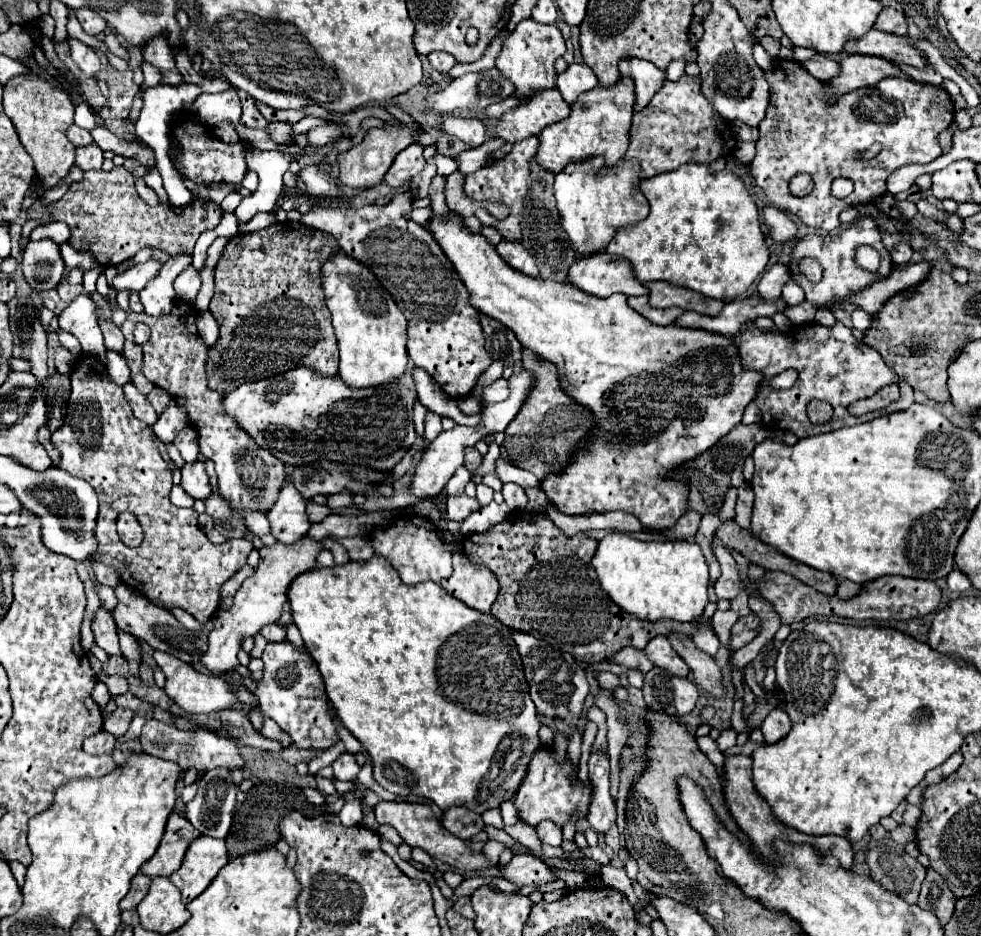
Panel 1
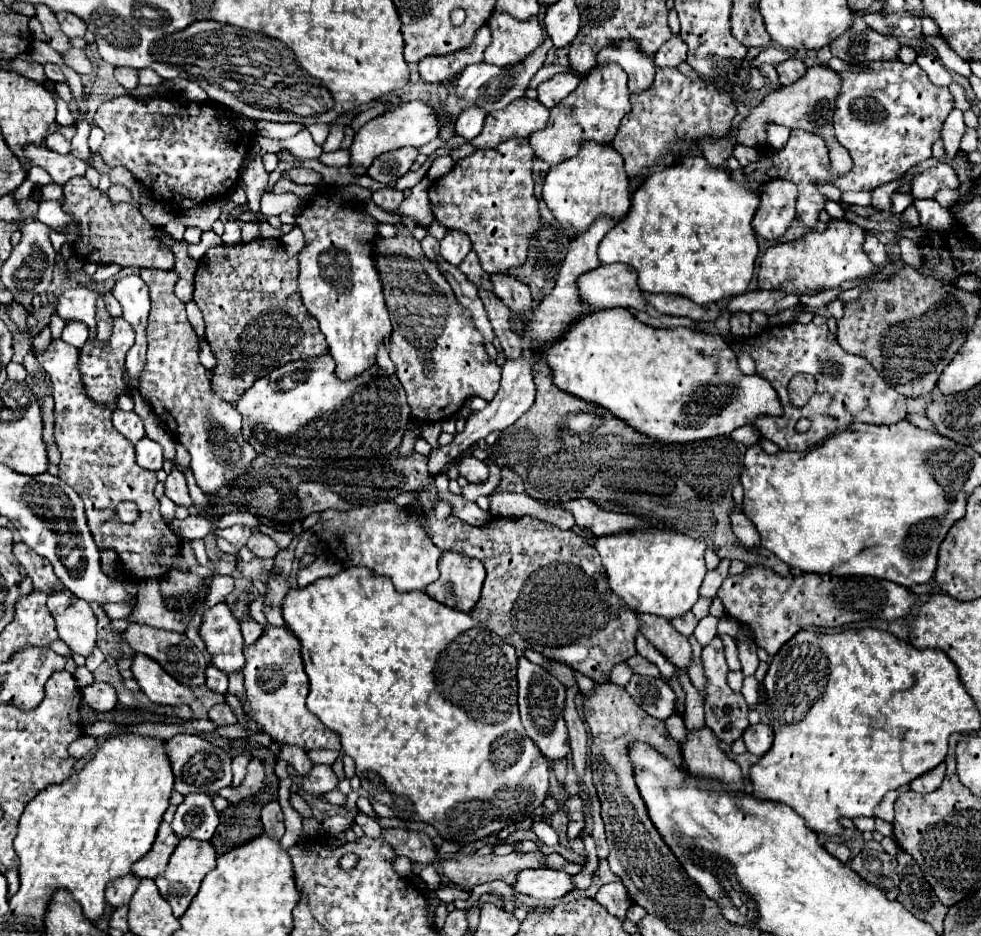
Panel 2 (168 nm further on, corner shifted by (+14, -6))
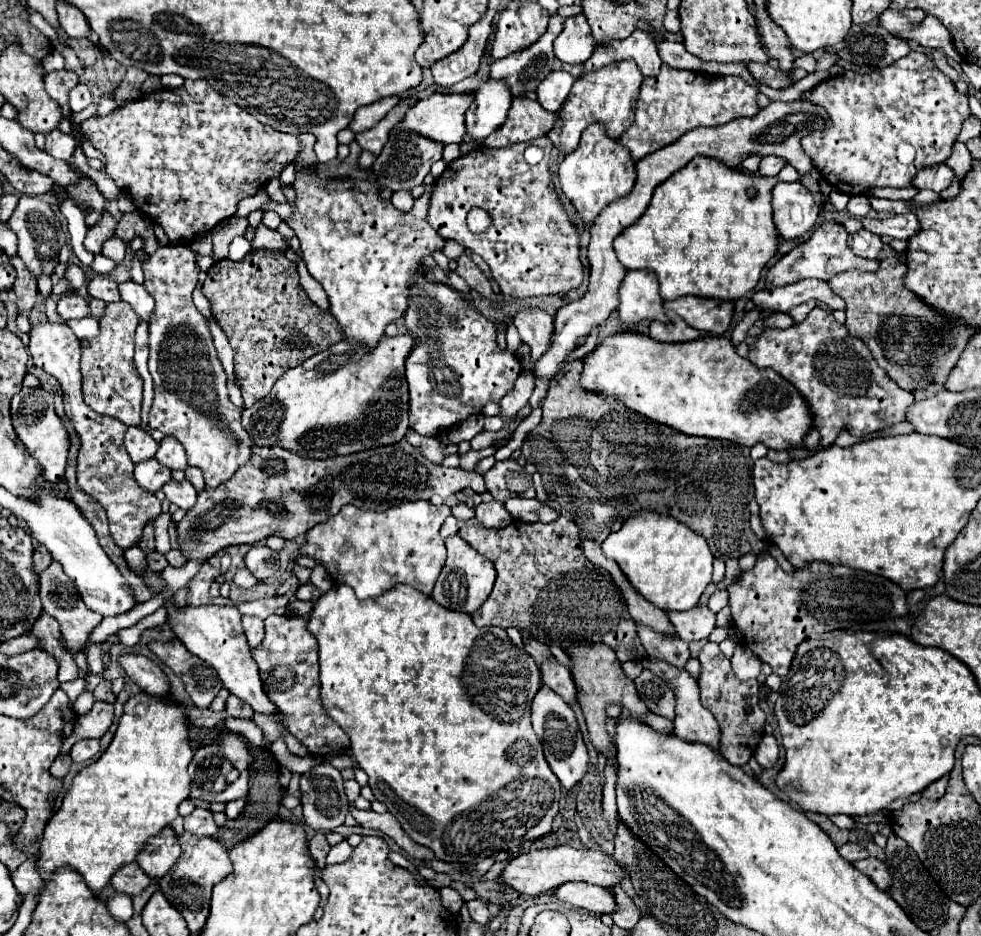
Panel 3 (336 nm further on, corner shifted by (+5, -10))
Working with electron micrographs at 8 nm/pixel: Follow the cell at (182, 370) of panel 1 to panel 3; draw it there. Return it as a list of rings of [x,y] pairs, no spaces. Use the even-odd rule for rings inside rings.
[[[167,245],[159,247],[153,255],[149,255],[143,261],[143,273],[145,273],[145,289],[155,299],[153,319],[149,321],[149,373],[153,377],[153,391],[155,391],[153,405],[149,411],[149,427],[159,429],[165,435],[173,435],[185,447],[187,463],[203,471],[207,483],[205,489],[213,489],[223,481],[227,481],[243,463],[249,461],[253,441],[241,427],[241,411],[229,401],[227,377],[221,367],[221,361],[217,359],[207,319],[197,311],[191,299],[191,293],[197,285],[199,265],[195,253],[189,247]]]

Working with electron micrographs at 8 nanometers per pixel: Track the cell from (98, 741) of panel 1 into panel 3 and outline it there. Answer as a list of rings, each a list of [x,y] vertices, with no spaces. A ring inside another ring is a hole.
[[[85,739],[85,741],[79,741],[73,745],[71,749],[71,759],[75,763],[79,761],[89,761],[95,753],[99,751],[99,741],[97,739]]]

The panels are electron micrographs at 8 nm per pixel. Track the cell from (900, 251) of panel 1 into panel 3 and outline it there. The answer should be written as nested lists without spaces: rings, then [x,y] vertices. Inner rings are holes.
[[[861,229],[853,235],[849,235],[849,247],[853,249],[855,255],[861,255],[861,257],[867,257],[867,259],[877,259],[879,251],[883,247],[883,241],[881,241],[879,235]]]

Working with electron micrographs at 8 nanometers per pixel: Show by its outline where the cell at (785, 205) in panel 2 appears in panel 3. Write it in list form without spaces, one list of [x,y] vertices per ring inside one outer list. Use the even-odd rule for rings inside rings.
[[[799,181],[779,183],[773,189],[773,209],[781,239],[801,237],[817,221],[815,197]]]

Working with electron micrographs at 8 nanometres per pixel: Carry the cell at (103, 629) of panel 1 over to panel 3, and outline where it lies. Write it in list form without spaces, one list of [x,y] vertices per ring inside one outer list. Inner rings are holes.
[[[51,561],[51,567],[39,573],[39,597],[41,597],[41,603],[43,603],[43,611],[59,621],[61,635],[65,637],[67,645],[73,651],[79,651],[87,643],[89,633],[103,619],[101,615],[89,611],[89,607],[85,607],[85,603],[81,603],[81,595],[77,595],[77,589],[73,587],[71,579],[63,573],[63,567],[57,561]]]

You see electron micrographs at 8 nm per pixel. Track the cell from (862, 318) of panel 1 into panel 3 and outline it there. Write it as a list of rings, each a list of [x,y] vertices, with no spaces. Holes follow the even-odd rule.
[[[799,279],[797,283],[791,283],[785,287],[763,289],[753,295],[755,305],[763,309],[775,309],[775,311],[789,311],[791,307],[797,307],[811,299],[815,301],[819,299],[821,303],[829,305],[831,311],[845,309],[843,299],[833,295],[829,283],[821,283],[819,279]]]

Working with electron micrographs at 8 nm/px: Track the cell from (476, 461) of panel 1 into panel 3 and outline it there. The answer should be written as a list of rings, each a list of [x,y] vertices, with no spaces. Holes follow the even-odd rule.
[[[517,459],[497,461],[491,471],[483,475],[487,491],[495,501],[505,501],[509,497],[527,497],[537,499],[537,491],[531,475],[517,463]]]

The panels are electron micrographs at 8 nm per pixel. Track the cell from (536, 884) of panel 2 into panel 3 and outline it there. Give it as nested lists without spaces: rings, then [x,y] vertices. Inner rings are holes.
[[[565,883],[555,889],[555,897],[567,905],[587,909],[597,915],[611,915],[617,909],[615,895],[589,883]]]

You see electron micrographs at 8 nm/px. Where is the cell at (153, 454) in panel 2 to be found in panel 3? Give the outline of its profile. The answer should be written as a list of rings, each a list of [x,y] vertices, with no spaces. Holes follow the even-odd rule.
[[[155,459],[141,461],[135,465],[135,481],[149,493],[157,493],[167,481],[171,481],[171,471],[159,465]]]

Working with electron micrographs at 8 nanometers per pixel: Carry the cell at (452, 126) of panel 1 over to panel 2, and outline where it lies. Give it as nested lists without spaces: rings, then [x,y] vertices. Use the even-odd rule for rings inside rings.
[[[468,107],[464,109],[458,119],[456,119],[456,135],[464,137],[464,139],[474,139],[480,131],[482,131],[482,125],[484,125],[484,117],[488,113],[480,107]]]

